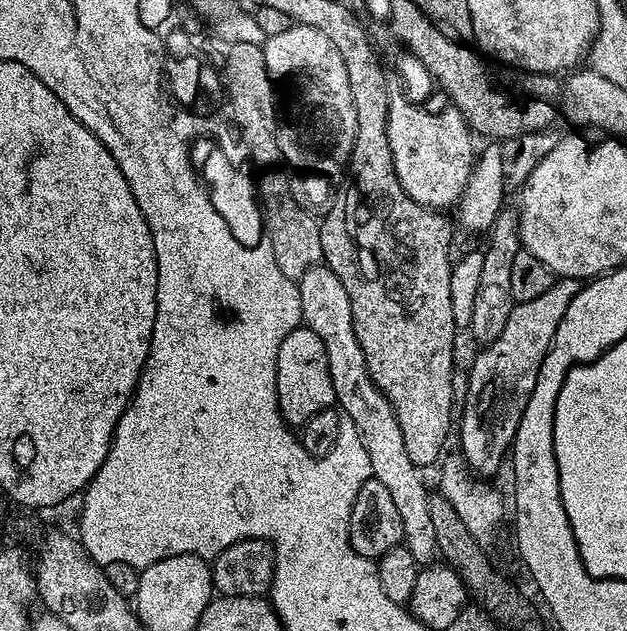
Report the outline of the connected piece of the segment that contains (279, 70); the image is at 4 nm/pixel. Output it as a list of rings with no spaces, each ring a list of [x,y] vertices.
[[[295,24],[287,32],[282,32],[280,36],[271,36],[266,38],[263,43],[265,59],[267,60],[267,72],[274,83],[281,84],[286,82],[289,90],[293,93],[293,107],[289,110],[289,119],[282,121],[279,126],[279,137],[281,139],[281,156],[287,163],[298,166],[301,170],[314,170],[317,174],[337,174],[340,170],[344,171],[349,165],[349,158],[353,155],[353,145],[355,144],[355,132],[357,131],[357,121],[355,120],[355,100],[351,100],[351,84],[347,84],[347,64],[343,64],[343,56],[339,56],[339,48],[335,48],[335,44],[331,44],[331,40],[327,40],[327,36],[323,36],[323,32],[319,32],[310,26],[302,26]]]

